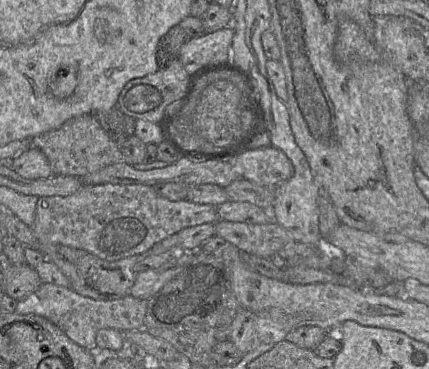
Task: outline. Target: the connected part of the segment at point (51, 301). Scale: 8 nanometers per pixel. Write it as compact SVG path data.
M42 283L40 287L23 300L18 301L16 313L42 316L62 330L79 346L93 351L97 349L96 334L101 329L141 331L147 309L147 300L130 295L114 300L98 301L77 294L71 288L52 283Z

